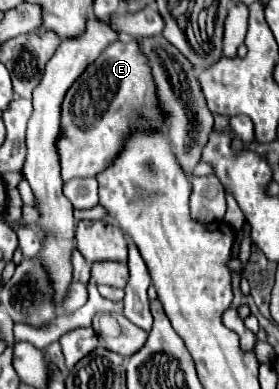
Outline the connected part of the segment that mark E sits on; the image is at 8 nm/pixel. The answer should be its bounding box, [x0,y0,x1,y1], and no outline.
[55,43,163,183]

